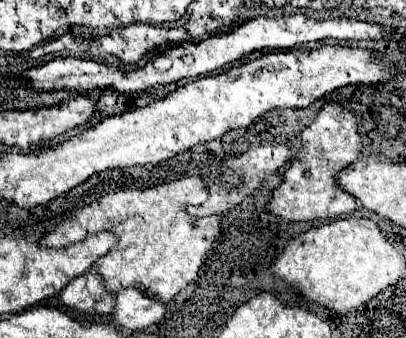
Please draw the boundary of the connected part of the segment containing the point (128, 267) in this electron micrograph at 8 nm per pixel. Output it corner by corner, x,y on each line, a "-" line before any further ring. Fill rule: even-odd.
182,177
154,187
110,191
94,203
80,207
62,225
38,239
38,245
66,247
68,243
84,241
84,233
110,231
116,235
118,243
94,263
94,271
104,279
106,291
114,295
120,289
134,285
148,297
158,297
158,301
168,303
186,285
216,271
218,253
212,253
210,249
220,237
220,225
208,225
208,217
198,219
184,211
186,203
206,201
208,191
204,179

